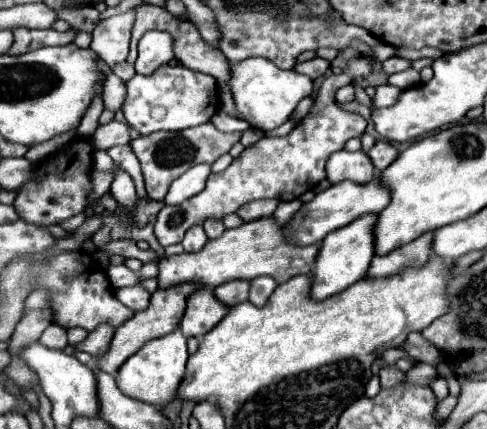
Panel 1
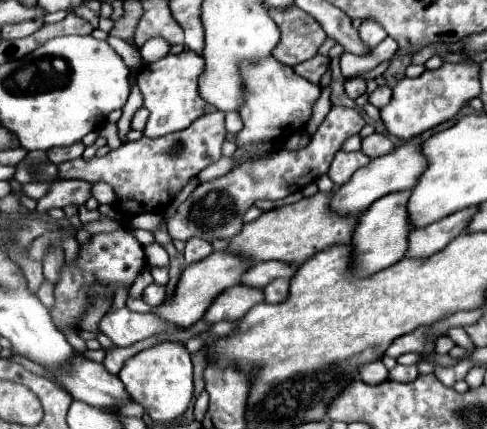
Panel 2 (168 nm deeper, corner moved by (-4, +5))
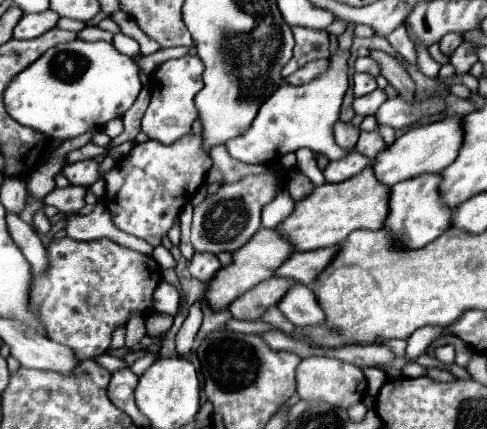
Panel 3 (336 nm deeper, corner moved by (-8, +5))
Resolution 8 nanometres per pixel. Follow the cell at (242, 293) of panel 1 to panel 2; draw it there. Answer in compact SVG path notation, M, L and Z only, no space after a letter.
M258 263L258 265L254 265L252 269L246 271L240 285L262 289L262 287L266 287L270 281L274 281L278 277L290 279L296 273L296 269L298 267L286 267L284 263Z

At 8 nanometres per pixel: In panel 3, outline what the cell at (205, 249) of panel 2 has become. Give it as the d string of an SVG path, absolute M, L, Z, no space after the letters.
M196 253L190 261L190 275L200 279L202 283L212 281L212 277L220 271L220 261L212 253Z

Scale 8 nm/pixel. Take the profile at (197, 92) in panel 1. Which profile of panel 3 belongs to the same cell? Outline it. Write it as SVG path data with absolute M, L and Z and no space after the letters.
M186 55L180 59L170 59L164 65L160 65L152 77L150 77L150 91L152 101L146 109L146 115L142 119L142 131L160 143L174 143L176 139L190 133L190 125L196 121L198 113L194 107L194 97L202 89L202 71L204 65L196 55Z

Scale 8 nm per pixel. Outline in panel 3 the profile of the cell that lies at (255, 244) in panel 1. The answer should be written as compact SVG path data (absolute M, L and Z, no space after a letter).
M370 163L364 171L360 171L360 175L354 175L348 181L334 185L324 183L316 187L310 197L296 203L294 213L280 223L278 231L292 241L296 251L340 245L356 229L376 231L384 227L384 215L388 215L388 191L390 187L384 187L384 183L376 183Z

